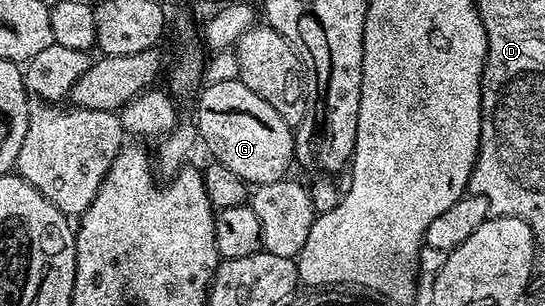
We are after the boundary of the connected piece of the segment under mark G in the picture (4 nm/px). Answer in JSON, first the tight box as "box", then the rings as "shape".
{"box":[196,76,295,186],"shape":[[[234,76],[204,90],[197,95],[196,134],[201,145],[203,142],[210,149],[209,157],[254,186],[287,177],[286,169],[295,161],[294,130],[276,113],[276,108],[260,100],[252,88]]]}

